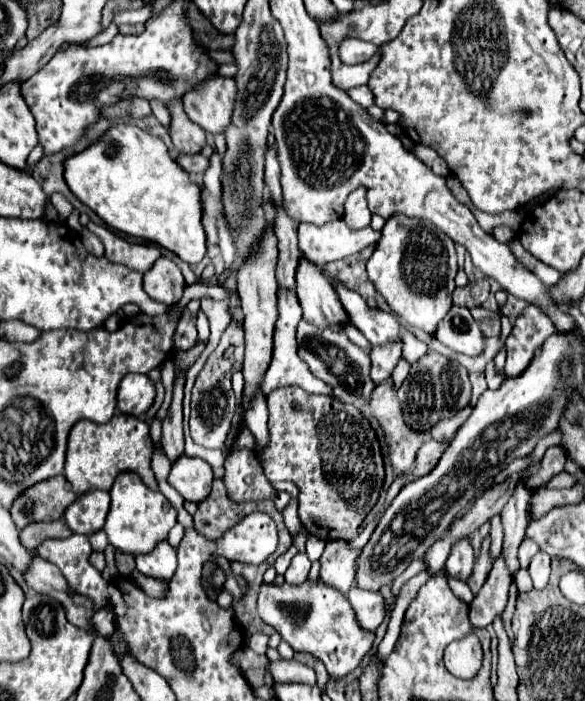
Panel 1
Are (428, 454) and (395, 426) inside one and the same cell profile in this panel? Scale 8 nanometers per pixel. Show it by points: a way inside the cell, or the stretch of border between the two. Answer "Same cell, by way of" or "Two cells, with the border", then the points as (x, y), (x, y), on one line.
Two cells, with the border (410, 474), (410, 472), (414, 469), (414, 462), (417, 456), (417, 451), (421, 448), (421, 445), (424, 443), (425, 437)

